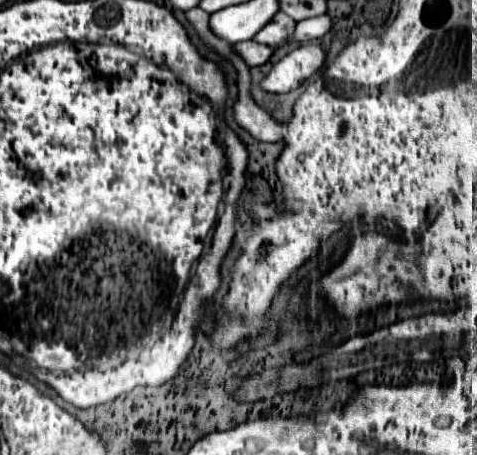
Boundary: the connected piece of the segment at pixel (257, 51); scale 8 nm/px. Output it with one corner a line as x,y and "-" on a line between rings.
246,40
246,42
238,42
236,52
246,60
248,66
260,66
264,62
268,62
268,58
272,56
272,48
266,44
258,44
254,40

